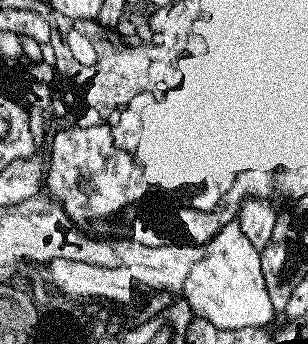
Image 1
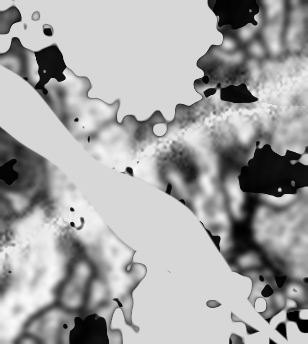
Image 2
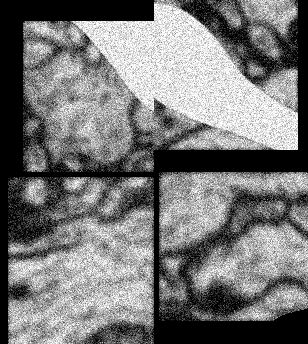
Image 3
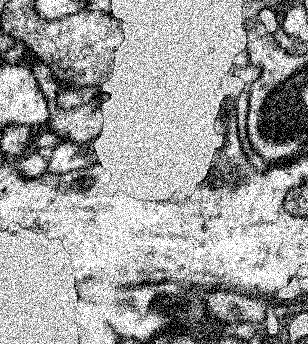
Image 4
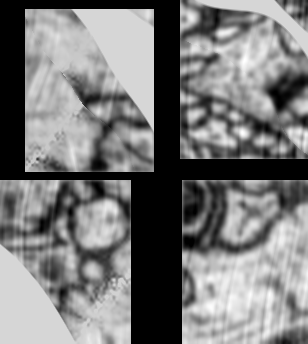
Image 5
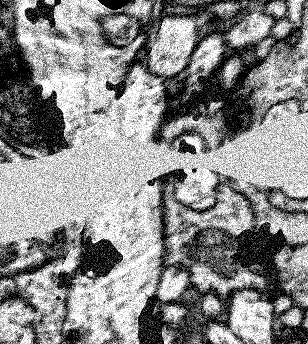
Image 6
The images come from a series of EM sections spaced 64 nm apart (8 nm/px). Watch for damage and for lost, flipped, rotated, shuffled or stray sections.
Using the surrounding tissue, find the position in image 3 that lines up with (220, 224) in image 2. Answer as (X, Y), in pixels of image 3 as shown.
(163, 120)

